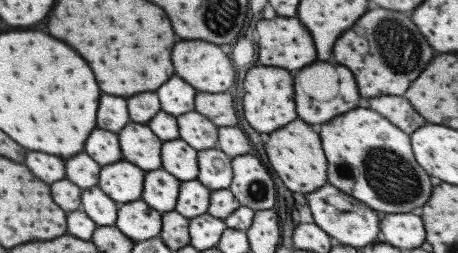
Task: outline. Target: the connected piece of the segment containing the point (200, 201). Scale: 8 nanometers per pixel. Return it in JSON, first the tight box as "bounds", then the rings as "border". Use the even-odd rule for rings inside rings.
{"bounds":[173,181,210,219],"border":[[[199,181],[180,182],[176,207],[173,210],[188,219],[206,214],[210,193]]]}

